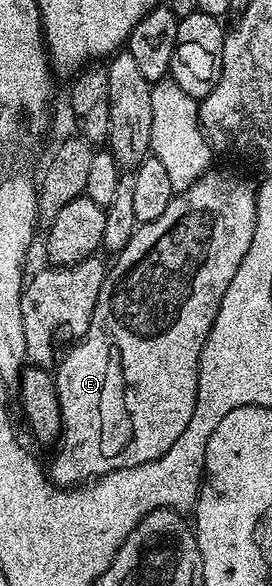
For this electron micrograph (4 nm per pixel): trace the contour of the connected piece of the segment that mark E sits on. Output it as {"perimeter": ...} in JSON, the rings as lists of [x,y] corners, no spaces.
{"perimeter":[[[212,168],[190,188],[173,193],[158,220],[137,225],[126,248],[115,255],[116,263],[107,267],[86,336],[65,358],[63,355],[54,370],[64,425],[52,470],[50,466],[50,477],[57,486],[72,488],[93,476],[158,460],[186,432],[196,407],[200,357],[222,296],[226,296],[226,288],[230,288],[230,280],[254,240],[255,223],[254,186],[236,174]]]}

